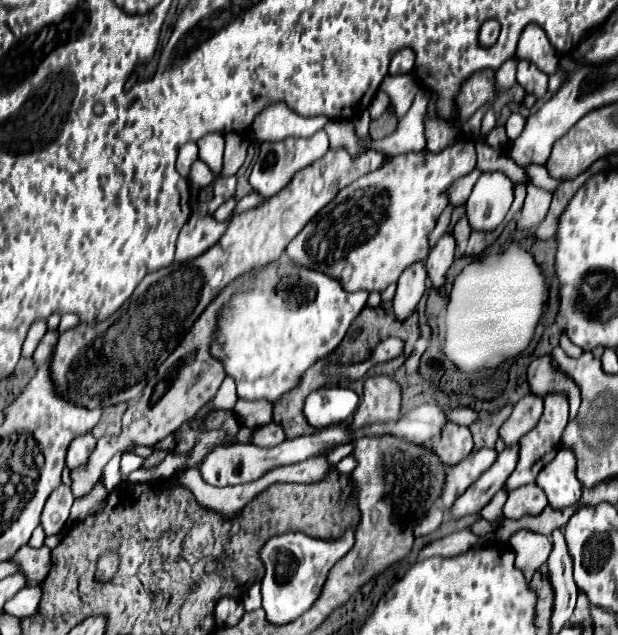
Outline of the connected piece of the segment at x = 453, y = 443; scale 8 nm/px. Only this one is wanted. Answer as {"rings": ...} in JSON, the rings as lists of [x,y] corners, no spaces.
{"rings":[[[447,423],[441,435],[427,441],[425,447],[431,447],[441,463],[457,463],[473,451],[473,437],[467,427]]]}

